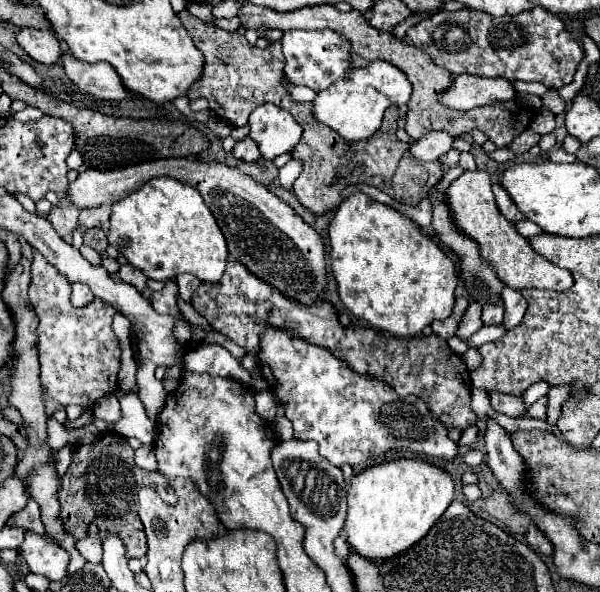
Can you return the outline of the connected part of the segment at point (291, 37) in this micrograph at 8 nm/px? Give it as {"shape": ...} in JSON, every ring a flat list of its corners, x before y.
{"shape":[[292,30,284,32,282,52,286,58,284,74,296,86,308,86,316,92,328,88,350,68,350,44,334,30]]}

